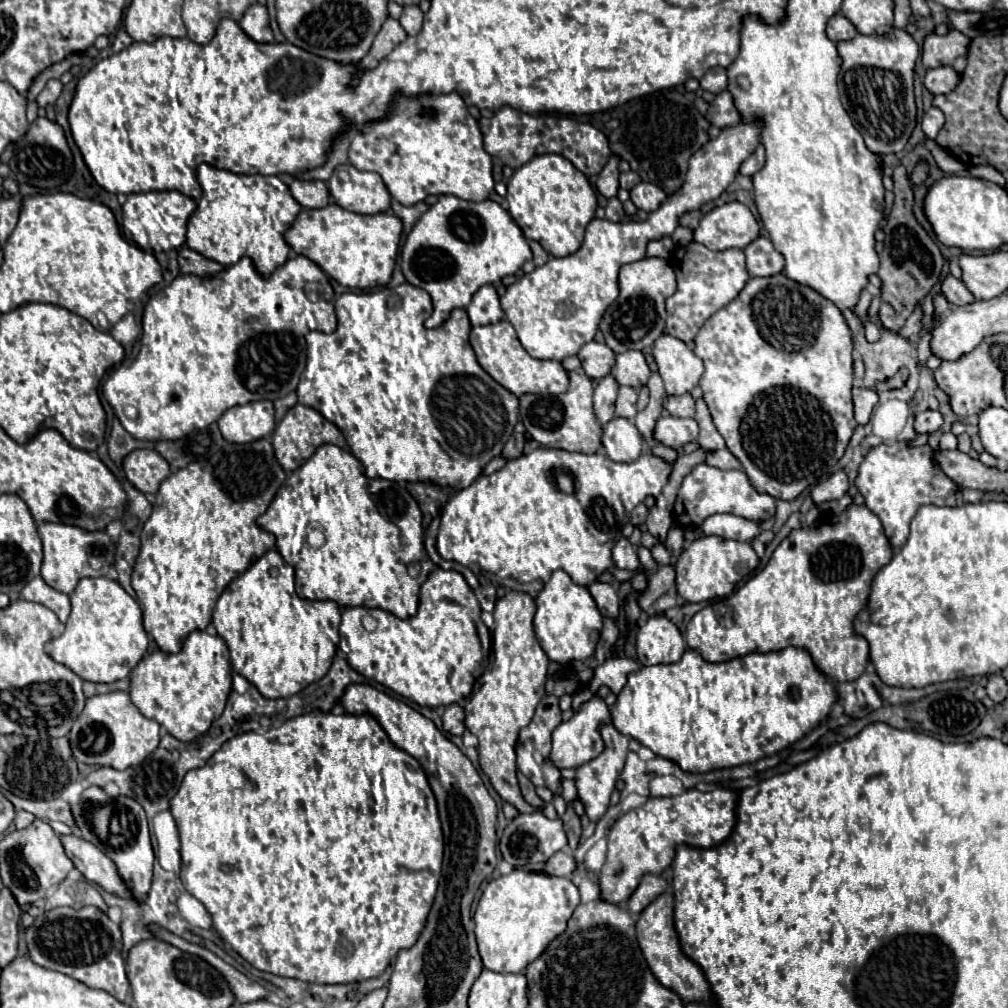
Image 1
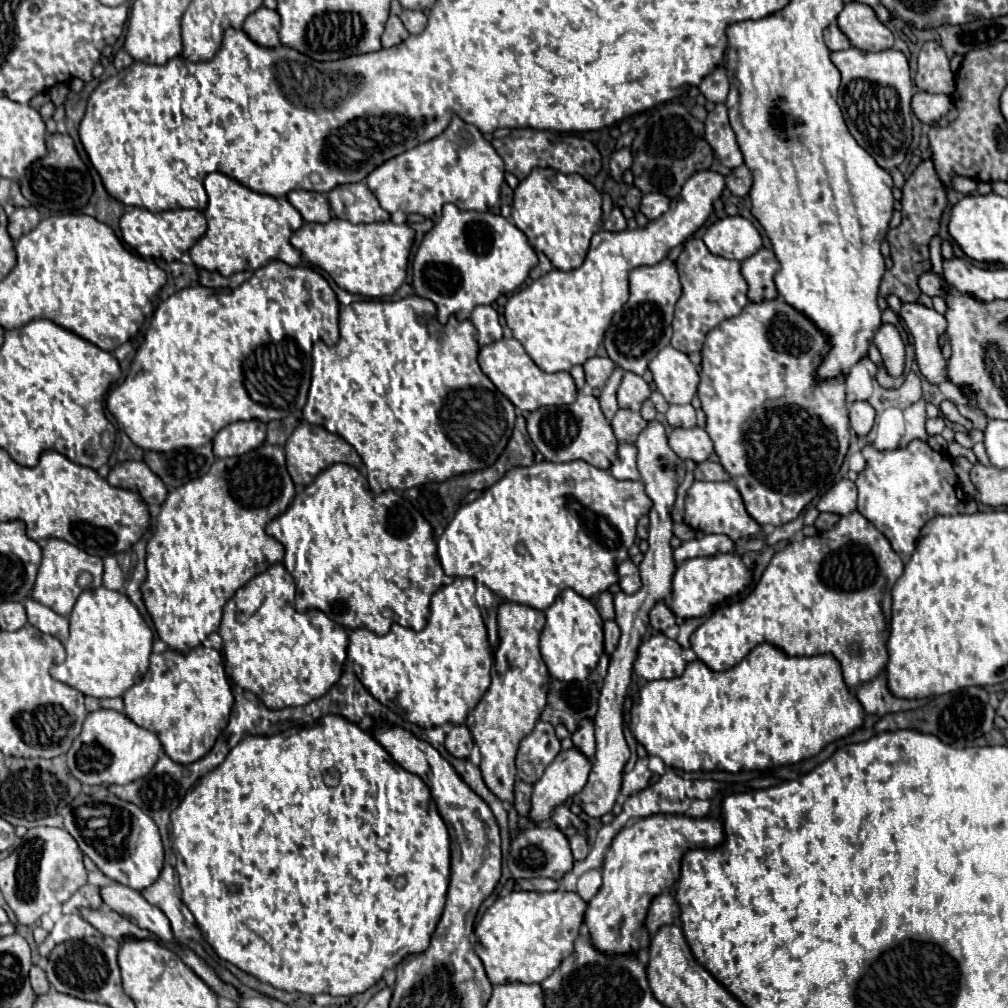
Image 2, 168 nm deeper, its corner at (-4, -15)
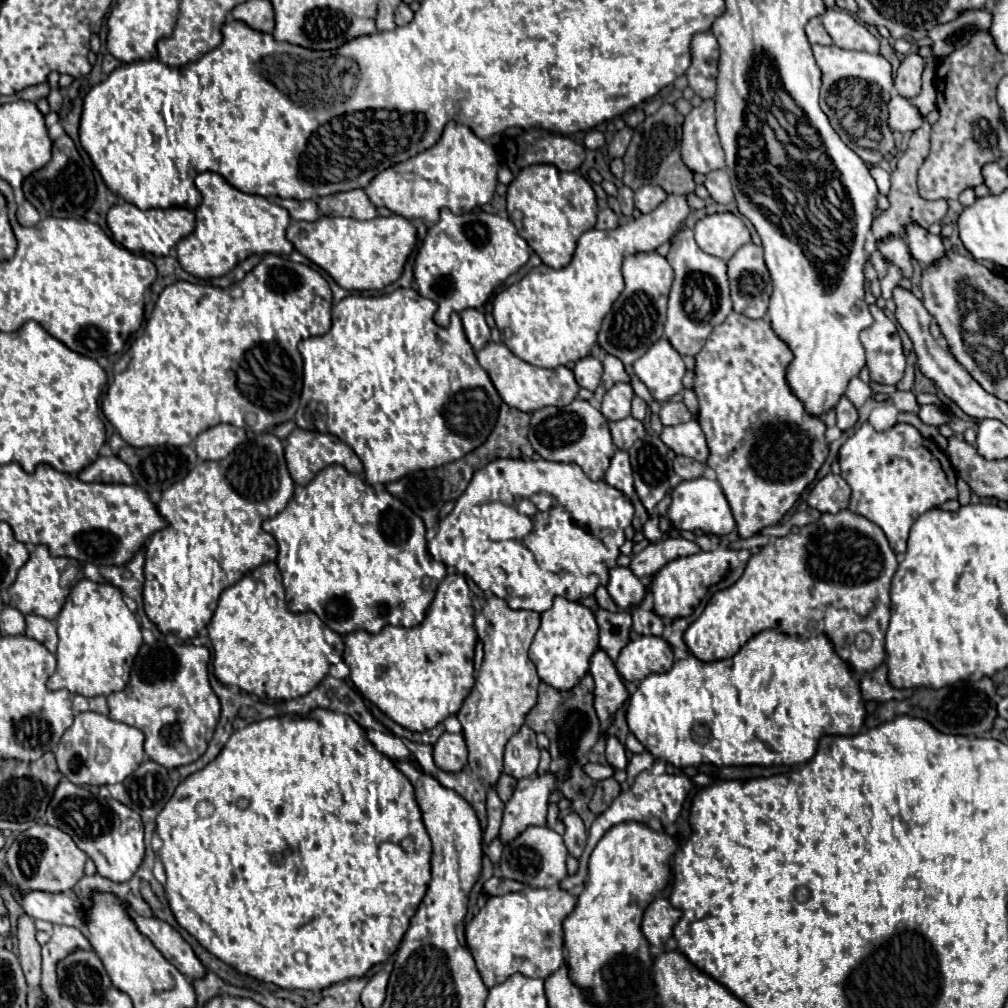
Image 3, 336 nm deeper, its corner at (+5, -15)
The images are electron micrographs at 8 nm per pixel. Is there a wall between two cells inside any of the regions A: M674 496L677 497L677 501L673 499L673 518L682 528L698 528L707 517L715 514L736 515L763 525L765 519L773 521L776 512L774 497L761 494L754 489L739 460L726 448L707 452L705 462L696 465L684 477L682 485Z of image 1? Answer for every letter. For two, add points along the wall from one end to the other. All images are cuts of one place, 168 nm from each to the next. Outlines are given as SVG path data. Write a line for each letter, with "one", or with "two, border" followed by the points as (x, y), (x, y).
A: two, border (704, 463), (722, 469), (741, 469)

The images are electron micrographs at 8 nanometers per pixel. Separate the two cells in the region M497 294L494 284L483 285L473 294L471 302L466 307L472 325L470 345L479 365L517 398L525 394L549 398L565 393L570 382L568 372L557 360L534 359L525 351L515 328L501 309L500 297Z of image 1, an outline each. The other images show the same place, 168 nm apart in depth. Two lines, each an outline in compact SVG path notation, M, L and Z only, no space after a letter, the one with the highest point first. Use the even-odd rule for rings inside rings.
M494 284L483 285L473 294L471 302L466 307L472 327L497 323L506 318L497 294Z
M506 318L497 323L472 327L470 345L483 370L489 373L497 383L516 395L517 398L525 394L534 394L539 398L549 398L565 393L569 387L568 372L565 371L561 362L531 357L521 345L515 328Z

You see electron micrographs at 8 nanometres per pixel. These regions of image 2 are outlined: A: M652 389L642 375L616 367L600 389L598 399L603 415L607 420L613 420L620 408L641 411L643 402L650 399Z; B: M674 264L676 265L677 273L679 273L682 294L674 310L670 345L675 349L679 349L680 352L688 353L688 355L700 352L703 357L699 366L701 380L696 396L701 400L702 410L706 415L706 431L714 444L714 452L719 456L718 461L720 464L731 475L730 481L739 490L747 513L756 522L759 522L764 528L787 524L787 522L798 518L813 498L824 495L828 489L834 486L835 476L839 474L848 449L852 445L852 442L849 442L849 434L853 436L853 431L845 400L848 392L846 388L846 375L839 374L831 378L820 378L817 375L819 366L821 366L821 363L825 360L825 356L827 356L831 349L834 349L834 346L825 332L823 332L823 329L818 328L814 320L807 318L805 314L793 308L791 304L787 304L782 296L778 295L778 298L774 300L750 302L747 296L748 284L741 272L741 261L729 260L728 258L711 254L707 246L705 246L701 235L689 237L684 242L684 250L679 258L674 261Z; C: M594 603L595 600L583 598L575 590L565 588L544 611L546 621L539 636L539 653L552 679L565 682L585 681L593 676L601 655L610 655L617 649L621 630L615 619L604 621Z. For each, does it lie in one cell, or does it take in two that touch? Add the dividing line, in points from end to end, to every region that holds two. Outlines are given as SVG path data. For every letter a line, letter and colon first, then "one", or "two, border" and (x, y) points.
A: two, border (624, 371), (616, 389), (616, 399), (620, 407)
B: two, border (749, 300), (737, 315), (724, 319), (706, 335), (700, 351)
C: two, border (604, 621), (602, 624), (604, 652)

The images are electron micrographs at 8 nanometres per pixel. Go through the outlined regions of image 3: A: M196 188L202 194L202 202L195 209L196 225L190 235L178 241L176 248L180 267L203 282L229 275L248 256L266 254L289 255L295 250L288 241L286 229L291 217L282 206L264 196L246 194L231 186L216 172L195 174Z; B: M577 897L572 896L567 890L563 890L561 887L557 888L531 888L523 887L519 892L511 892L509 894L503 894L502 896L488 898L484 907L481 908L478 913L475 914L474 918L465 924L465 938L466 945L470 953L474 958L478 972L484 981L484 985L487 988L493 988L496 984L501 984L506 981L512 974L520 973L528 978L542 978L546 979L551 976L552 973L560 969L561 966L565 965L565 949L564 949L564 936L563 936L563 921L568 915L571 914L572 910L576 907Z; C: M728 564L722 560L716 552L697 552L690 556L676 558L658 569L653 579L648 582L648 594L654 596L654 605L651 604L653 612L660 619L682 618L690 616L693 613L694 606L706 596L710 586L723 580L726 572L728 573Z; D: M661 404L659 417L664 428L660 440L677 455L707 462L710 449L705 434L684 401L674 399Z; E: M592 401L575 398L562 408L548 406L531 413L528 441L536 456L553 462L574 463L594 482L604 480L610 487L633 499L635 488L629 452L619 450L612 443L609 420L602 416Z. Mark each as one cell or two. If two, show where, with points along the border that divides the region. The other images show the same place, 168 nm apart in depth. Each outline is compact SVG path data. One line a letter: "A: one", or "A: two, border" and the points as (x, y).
A: one
B: one
C: one
D: two, border (692, 419), (690, 418), (687, 421), (664, 427)
E: two, border (616, 449), (610, 458), (603, 479)

